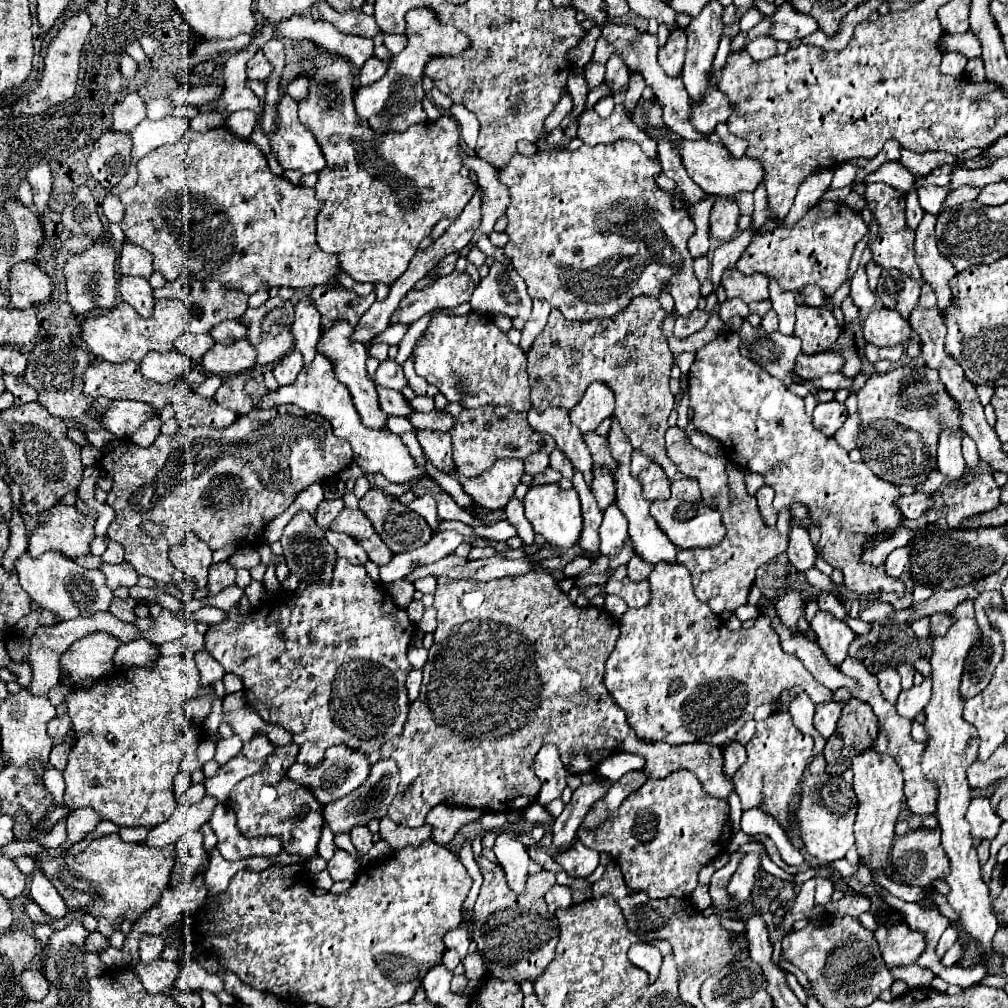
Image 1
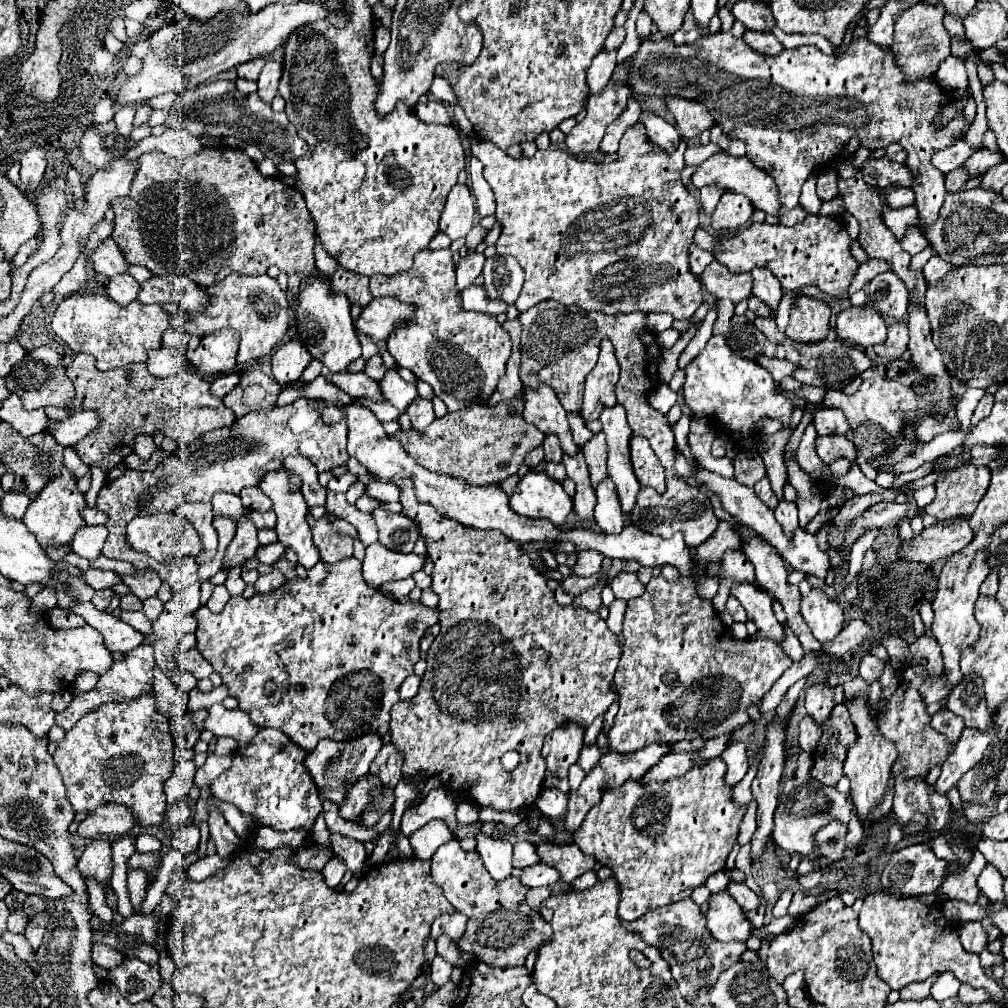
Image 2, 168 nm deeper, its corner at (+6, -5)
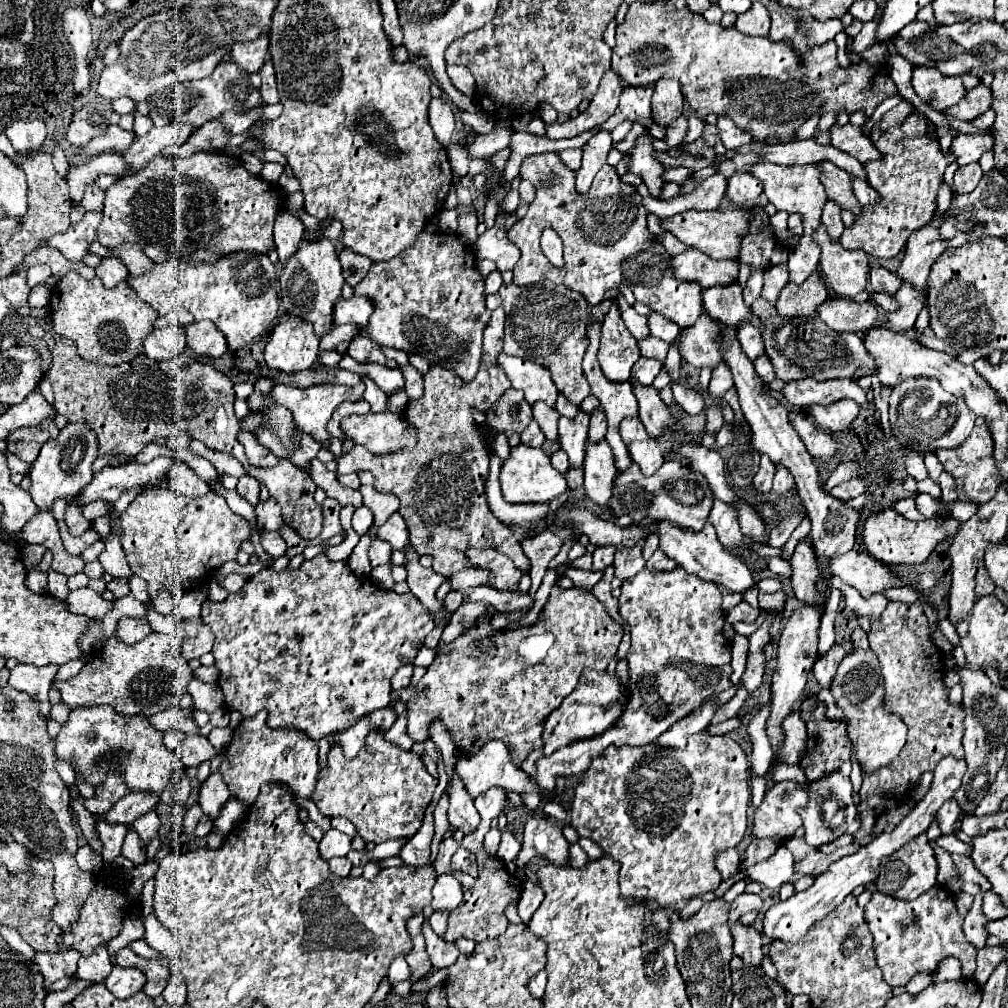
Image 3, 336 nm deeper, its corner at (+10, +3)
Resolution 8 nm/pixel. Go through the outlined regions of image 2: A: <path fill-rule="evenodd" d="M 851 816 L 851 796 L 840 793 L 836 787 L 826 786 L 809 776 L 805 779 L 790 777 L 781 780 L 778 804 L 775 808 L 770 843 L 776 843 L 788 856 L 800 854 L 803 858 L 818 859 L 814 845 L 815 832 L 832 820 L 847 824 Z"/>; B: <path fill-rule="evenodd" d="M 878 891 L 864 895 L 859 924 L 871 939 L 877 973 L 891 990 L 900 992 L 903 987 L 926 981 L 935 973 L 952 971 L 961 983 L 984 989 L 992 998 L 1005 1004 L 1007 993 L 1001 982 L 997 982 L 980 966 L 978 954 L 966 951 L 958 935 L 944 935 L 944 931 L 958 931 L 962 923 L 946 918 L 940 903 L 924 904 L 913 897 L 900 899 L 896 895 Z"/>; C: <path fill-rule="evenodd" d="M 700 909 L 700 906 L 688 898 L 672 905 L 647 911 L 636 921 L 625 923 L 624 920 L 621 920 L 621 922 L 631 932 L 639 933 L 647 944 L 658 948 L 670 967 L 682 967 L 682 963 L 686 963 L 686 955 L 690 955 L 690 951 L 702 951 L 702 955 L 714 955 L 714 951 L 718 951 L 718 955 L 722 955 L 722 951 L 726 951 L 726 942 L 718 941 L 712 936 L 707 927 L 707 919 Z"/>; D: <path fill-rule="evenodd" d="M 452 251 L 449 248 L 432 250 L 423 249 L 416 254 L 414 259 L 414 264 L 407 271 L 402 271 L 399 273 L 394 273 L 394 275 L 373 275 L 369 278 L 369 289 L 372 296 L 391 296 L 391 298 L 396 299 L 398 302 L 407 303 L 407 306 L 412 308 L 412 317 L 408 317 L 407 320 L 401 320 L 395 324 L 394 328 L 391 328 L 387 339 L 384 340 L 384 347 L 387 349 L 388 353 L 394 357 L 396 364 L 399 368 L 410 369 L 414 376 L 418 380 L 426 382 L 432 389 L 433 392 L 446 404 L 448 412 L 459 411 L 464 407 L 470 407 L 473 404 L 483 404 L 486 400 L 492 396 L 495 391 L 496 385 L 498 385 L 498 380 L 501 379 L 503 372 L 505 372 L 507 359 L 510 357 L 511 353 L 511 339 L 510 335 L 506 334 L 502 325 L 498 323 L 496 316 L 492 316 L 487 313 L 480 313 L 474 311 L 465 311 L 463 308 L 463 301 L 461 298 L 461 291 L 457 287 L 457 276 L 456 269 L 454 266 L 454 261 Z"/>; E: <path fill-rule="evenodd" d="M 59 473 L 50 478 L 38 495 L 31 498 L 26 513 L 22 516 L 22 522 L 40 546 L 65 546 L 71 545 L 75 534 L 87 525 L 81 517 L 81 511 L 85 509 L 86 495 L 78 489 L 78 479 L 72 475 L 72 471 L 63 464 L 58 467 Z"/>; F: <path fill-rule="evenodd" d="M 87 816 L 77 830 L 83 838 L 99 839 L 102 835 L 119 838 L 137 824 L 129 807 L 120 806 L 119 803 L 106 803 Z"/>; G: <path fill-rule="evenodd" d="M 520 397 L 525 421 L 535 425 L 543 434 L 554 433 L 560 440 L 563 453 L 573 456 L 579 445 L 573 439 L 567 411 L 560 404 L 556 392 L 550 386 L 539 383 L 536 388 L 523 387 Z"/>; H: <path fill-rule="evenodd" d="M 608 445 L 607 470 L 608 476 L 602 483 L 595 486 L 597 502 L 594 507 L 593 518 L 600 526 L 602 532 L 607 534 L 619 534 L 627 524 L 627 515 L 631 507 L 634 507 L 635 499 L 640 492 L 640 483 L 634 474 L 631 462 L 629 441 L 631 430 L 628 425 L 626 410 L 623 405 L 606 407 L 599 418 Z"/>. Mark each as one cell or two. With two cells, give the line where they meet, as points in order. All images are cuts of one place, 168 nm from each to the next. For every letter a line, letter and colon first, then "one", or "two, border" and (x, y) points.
A: one
B: one
C: one
D: one
E: one
F: one
G: one
H: two, border (609, 476), (614, 484), (620, 508), (626, 516)

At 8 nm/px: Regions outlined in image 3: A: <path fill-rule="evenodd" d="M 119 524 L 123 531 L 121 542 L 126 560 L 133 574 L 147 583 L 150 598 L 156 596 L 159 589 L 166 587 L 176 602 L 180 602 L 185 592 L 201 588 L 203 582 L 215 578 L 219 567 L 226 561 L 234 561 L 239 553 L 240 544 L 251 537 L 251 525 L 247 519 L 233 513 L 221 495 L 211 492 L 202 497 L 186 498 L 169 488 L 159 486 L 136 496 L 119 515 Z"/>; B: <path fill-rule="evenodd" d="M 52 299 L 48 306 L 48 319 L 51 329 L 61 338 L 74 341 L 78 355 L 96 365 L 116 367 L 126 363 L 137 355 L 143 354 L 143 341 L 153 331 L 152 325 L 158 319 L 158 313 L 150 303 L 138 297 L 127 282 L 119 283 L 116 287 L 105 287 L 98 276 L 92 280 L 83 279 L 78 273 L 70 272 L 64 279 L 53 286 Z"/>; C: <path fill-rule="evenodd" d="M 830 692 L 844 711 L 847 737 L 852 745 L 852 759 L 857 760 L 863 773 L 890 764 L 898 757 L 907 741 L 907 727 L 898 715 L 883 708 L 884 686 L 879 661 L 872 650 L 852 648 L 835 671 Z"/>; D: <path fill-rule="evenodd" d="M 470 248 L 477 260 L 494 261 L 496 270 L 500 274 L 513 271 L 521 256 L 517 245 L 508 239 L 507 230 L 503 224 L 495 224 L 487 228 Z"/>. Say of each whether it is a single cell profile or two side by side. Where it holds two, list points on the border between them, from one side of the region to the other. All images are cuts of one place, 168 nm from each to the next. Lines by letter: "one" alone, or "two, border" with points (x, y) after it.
A: one
B: one
C: one
D: one

